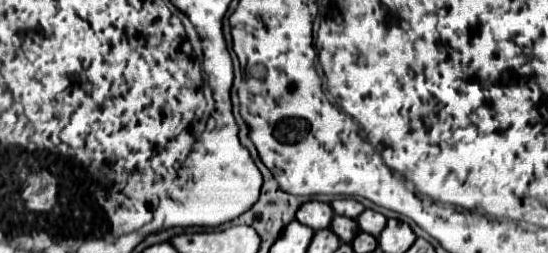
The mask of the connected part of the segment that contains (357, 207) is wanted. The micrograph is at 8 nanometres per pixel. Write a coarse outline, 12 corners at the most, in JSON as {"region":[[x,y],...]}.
{"region":[[334,199],[334,213],[356,219],[364,205],[356,199]]}

